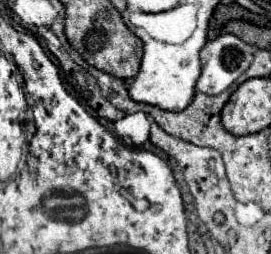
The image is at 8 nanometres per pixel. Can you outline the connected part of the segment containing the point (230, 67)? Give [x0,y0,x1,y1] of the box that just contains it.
[196,34,252,94]

